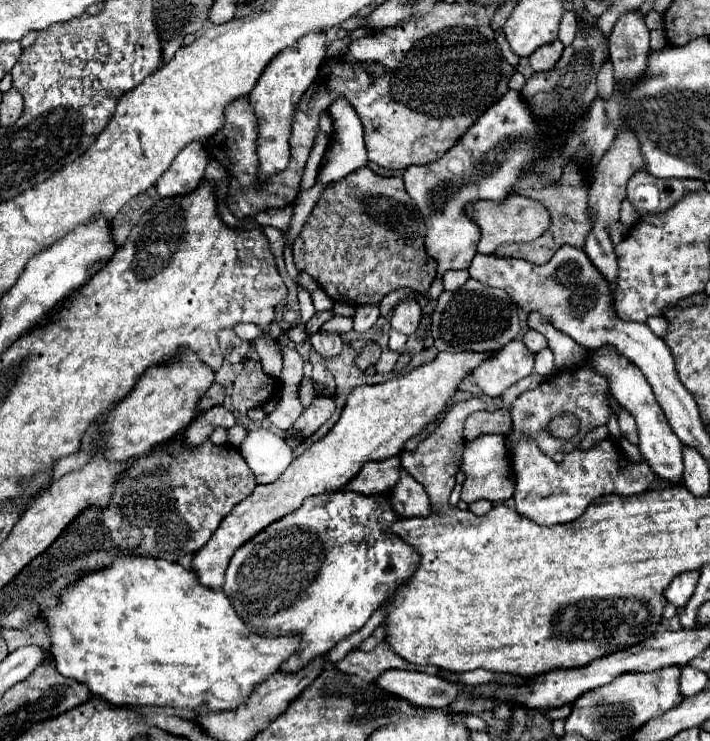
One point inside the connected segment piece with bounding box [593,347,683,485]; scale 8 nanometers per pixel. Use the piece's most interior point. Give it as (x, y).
(660, 448)

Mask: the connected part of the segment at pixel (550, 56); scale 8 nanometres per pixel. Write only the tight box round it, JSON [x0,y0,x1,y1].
[529,41,563,71]

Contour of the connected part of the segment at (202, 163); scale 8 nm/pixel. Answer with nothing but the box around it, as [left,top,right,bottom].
[155,143,207,197]

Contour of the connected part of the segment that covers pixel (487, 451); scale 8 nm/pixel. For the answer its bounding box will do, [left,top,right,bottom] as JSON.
[461,435,515,503]

